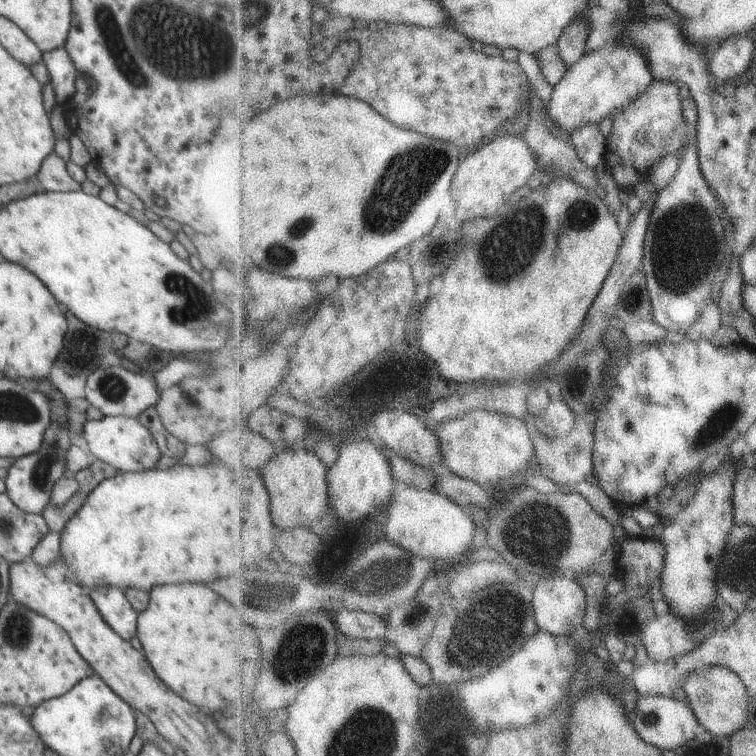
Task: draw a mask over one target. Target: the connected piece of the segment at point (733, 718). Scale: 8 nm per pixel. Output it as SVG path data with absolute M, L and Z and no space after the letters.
M719 665L698 668L690 672L683 689L700 726L714 736L731 737L748 724L750 698L741 678L732 669Z

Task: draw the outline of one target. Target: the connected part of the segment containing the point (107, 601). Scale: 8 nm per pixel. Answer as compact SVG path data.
M99 585L88 591L102 619L126 641L137 635L138 613L134 611L122 589Z

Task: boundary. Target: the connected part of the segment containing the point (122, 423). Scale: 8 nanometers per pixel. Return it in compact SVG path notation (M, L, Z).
M106 416L102 420L87 421L80 442L95 460L108 463L124 473L154 469L162 456L155 437L136 417Z

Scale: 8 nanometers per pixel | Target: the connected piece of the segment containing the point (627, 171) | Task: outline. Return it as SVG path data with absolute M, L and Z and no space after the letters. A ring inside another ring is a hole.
M655 80L655 82L646 90L646 93L638 98L627 110L624 110L618 114L617 118L614 120L614 128L609 137L609 152L607 153L606 165L609 168L618 166L618 185L620 190L631 192L631 187L634 188L636 185L640 184L642 180L646 180L648 174L644 172L638 172L638 164L644 162L648 166L655 168L662 158L666 154L674 154L679 156L681 154L682 148L688 142L688 129L687 123L683 118L683 111L681 108L680 101L680 90L678 83L664 80Z

